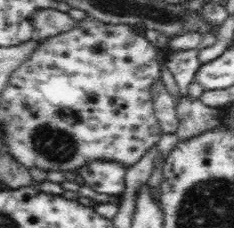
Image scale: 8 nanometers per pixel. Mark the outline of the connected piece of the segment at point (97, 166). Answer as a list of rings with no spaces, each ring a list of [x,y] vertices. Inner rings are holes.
[[[93,160],[79,167],[78,174],[85,186],[90,186],[95,192],[119,196],[125,188],[126,168],[112,160]]]

